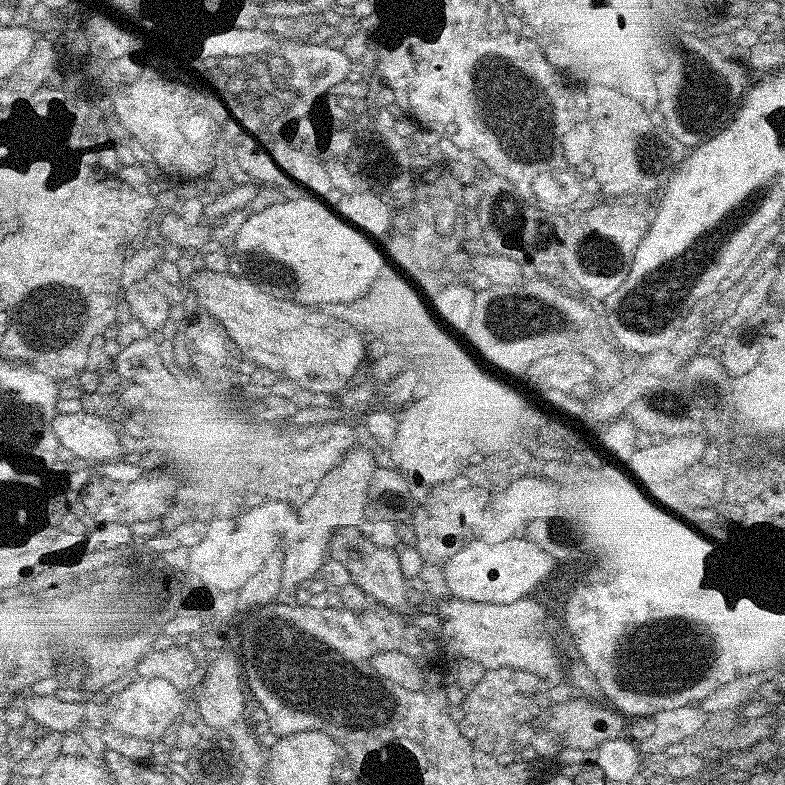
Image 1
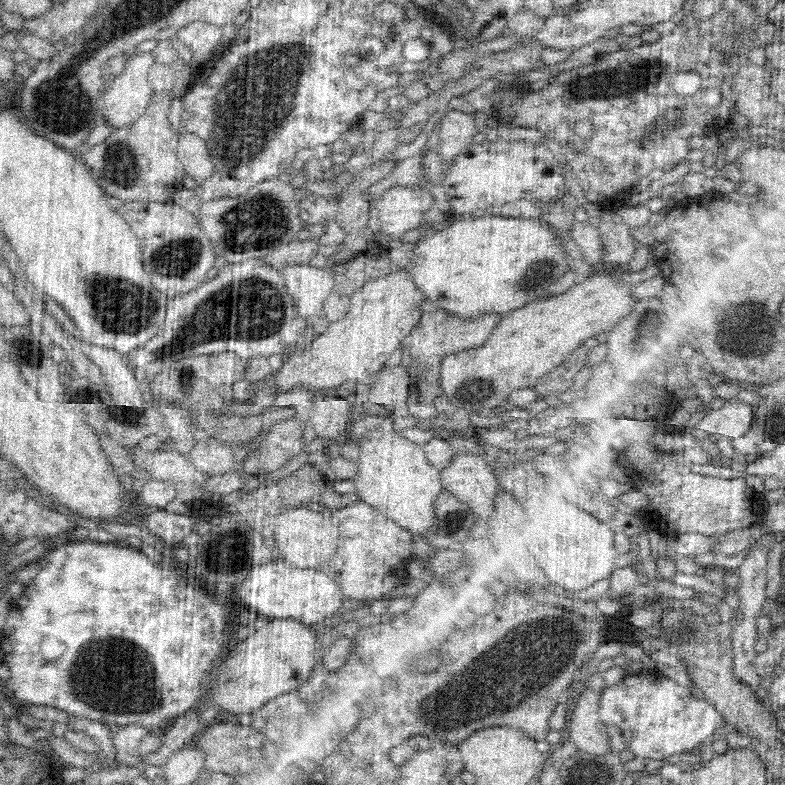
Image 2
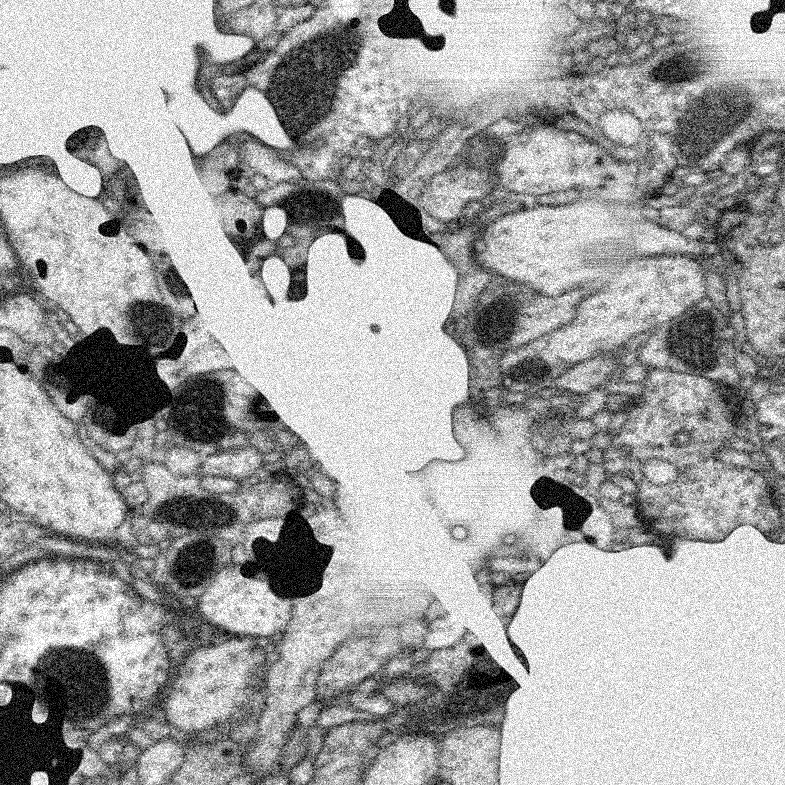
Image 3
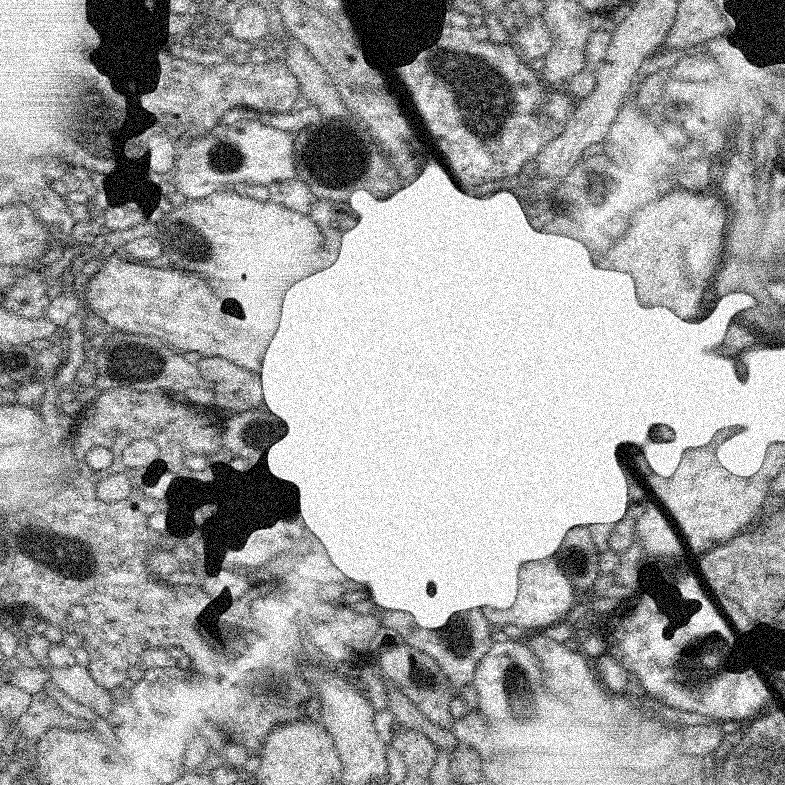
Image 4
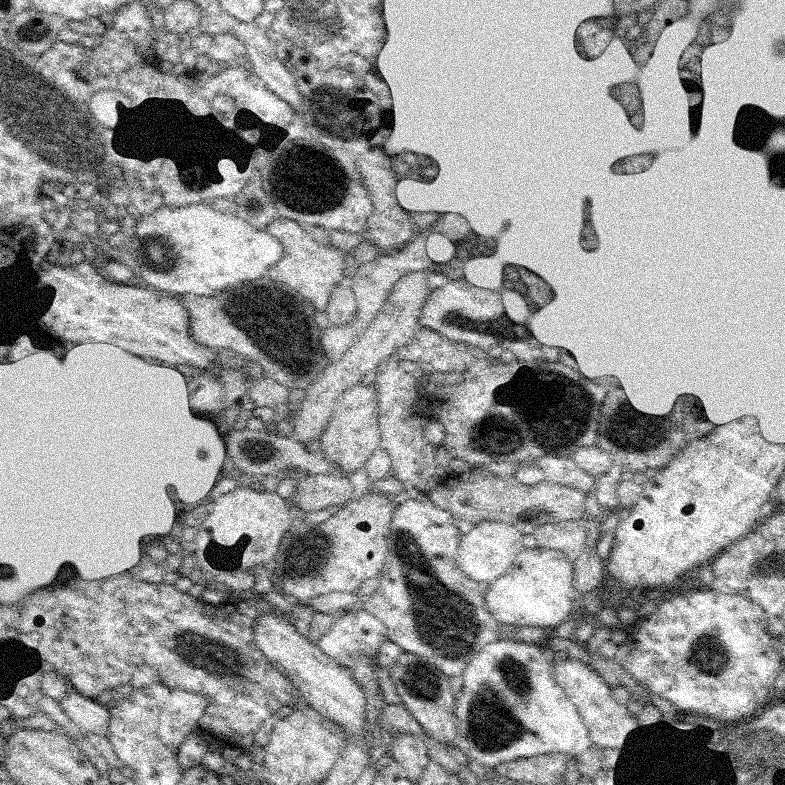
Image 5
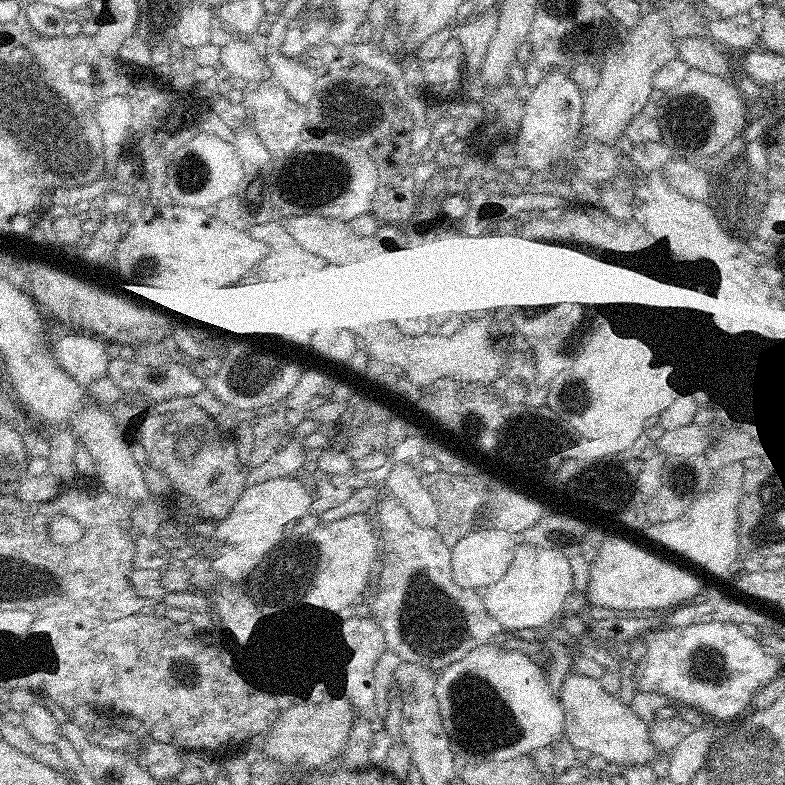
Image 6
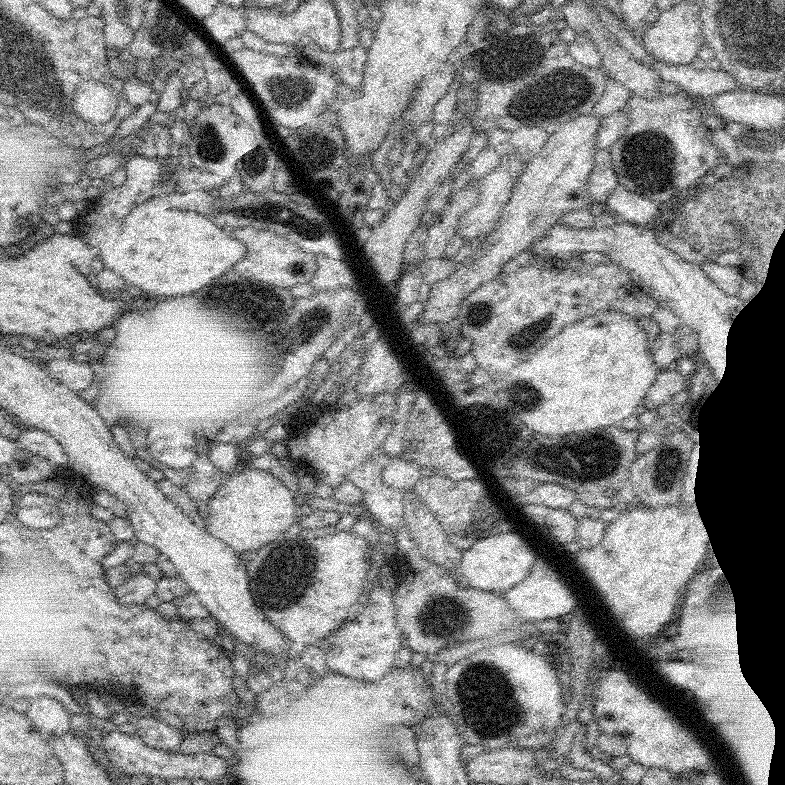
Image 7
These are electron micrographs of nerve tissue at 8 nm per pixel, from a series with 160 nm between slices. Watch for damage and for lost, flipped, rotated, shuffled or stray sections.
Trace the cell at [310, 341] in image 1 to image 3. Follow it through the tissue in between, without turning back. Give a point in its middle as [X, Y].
[651, 290]

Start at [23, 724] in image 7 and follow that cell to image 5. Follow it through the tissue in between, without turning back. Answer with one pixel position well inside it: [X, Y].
[49, 766]

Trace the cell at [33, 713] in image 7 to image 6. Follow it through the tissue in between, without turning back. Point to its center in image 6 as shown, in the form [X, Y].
[36, 720]

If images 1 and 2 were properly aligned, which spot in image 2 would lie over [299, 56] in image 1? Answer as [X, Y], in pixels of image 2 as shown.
[467, 54]

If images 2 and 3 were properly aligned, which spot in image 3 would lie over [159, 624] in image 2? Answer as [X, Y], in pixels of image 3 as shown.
[124, 630]

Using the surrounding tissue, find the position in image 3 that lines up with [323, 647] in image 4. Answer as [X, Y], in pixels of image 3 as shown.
[449, 649]

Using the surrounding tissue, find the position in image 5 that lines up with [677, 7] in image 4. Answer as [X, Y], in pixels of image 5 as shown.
[676, 12]

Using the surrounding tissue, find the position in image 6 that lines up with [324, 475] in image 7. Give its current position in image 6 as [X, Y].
[350, 465]

